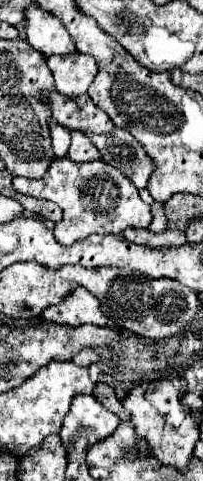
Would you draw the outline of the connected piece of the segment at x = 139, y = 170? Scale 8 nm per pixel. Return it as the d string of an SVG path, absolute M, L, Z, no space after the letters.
M114 127L110 133L90 133L88 137L90 141L94 141L104 163L126 173L126 177L130 177L130 181L138 189L146 187L150 173L154 173L154 161L150 161L142 145L134 141L134 137L126 129Z

